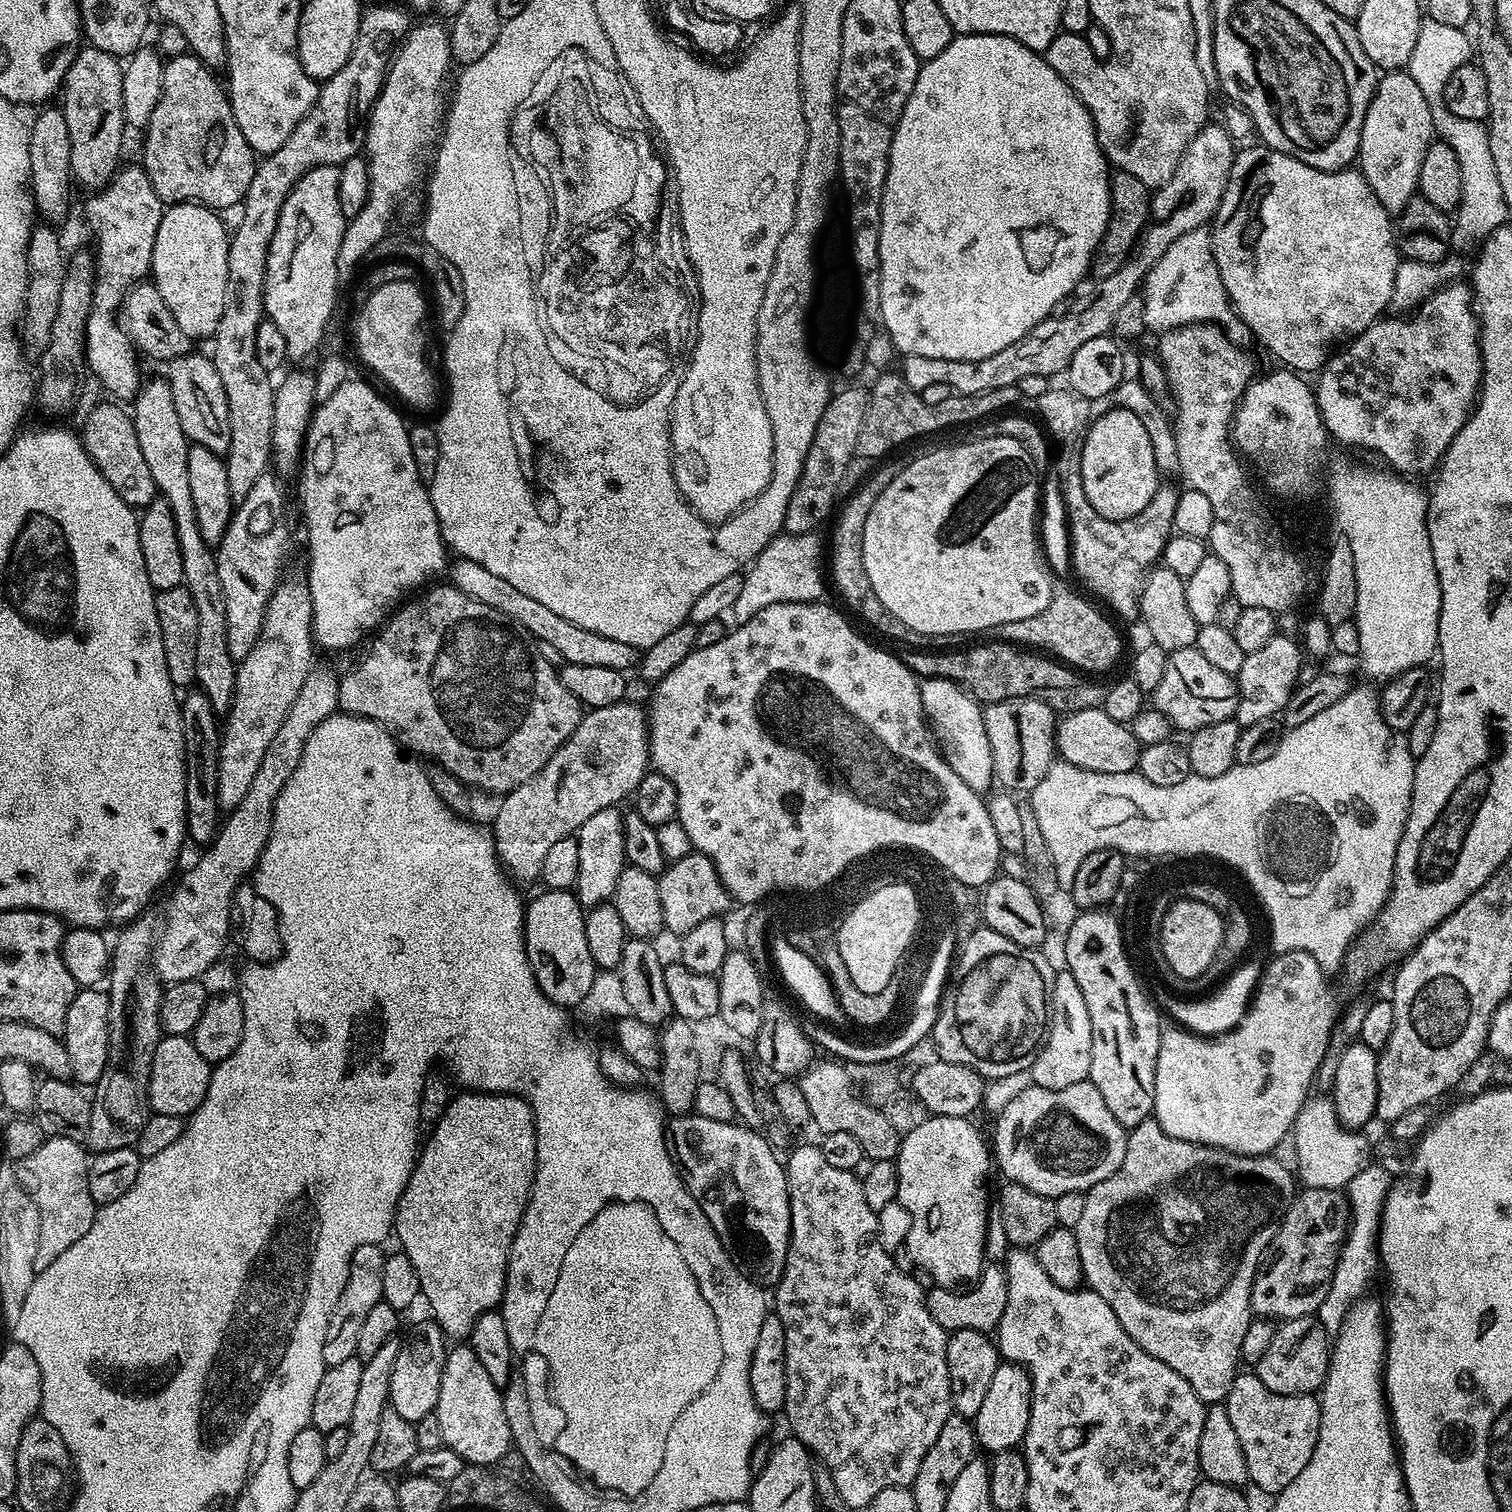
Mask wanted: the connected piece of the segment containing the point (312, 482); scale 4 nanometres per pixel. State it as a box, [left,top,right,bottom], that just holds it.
[298,378,450,652]

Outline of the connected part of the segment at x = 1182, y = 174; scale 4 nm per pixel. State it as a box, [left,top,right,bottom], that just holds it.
[898,122,1233,396]

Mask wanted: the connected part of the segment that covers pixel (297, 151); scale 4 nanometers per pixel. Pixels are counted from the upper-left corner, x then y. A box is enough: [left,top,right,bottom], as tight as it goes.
[210,3,410,505]

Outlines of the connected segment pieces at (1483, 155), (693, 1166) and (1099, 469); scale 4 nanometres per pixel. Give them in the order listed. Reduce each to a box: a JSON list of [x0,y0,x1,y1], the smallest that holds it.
[[1438,122,1510,253],[666,1114,790,1290],[1082,408,1161,520]]

